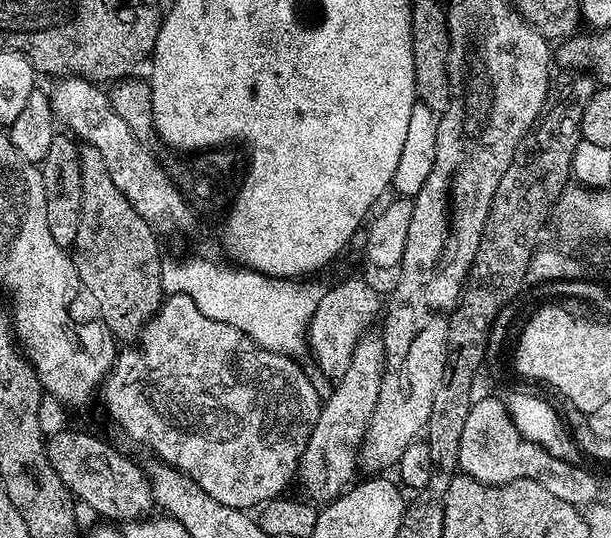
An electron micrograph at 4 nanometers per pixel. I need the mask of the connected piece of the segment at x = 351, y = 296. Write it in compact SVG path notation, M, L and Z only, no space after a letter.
M350 278L346 282L340 282L333 290L325 289L322 300L318 300L318 308L314 308L314 314L308 325L306 346L310 354L312 350L312 358L316 361L317 368L326 377L337 380L343 376L350 365L355 346L371 327L368 325L375 320L376 313L378 318L381 310L382 298L380 302L379 292L360 278Z

